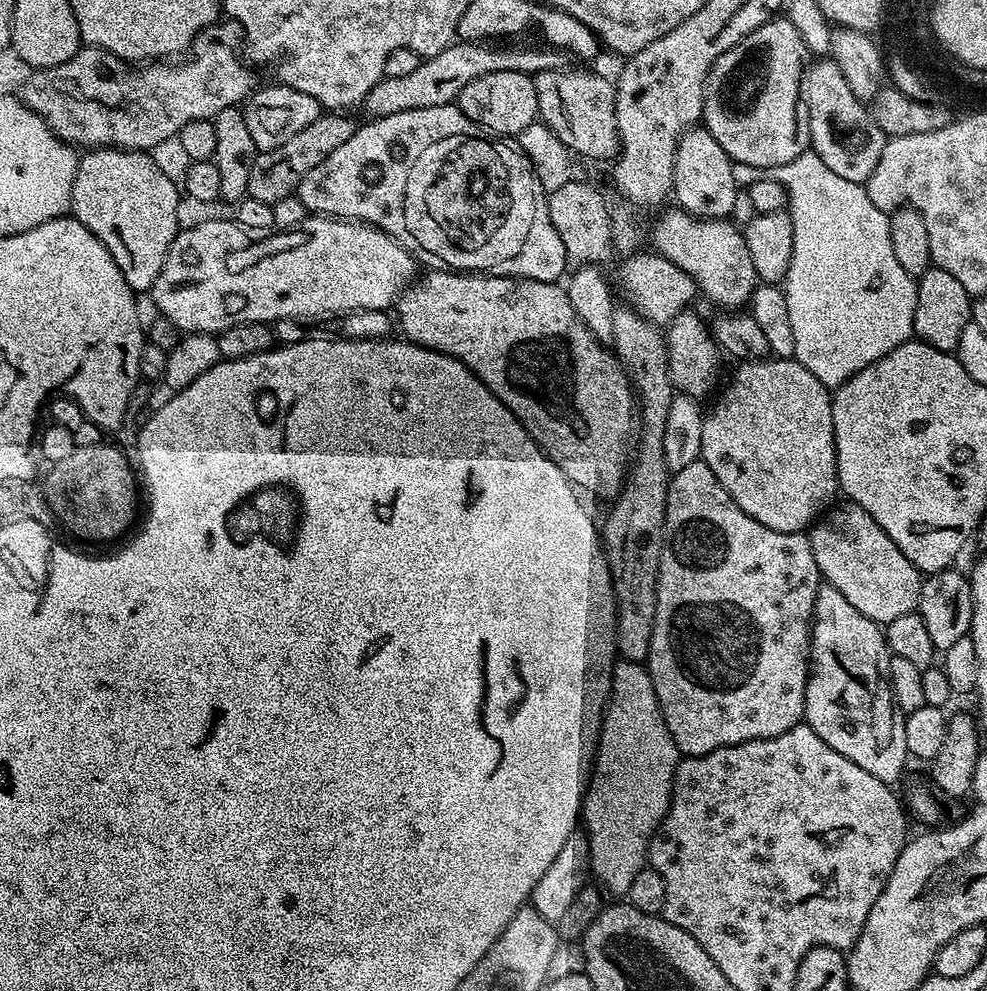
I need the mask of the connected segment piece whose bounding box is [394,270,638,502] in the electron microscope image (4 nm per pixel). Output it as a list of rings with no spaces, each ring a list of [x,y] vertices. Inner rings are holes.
[[[432,270],[427,274],[429,276],[421,275],[394,305],[399,331],[401,328],[405,332],[401,333],[411,343],[421,344],[423,348],[432,348],[435,352],[441,352],[462,361],[516,415],[518,422],[522,422],[522,426],[530,434],[530,438],[534,438],[534,442],[543,450],[544,455],[549,456],[558,465],[562,474],[566,474],[566,478],[573,486],[580,490],[585,488],[586,491],[601,496],[605,502],[619,496],[630,467],[630,449],[633,447],[634,433],[638,428],[638,401],[632,390],[632,383],[628,380],[628,373],[624,371],[615,355],[597,340],[594,334],[590,334],[590,330],[578,318],[578,314],[574,314],[574,306],[570,306],[567,291],[559,283],[527,280],[521,276],[490,276],[451,270]]]

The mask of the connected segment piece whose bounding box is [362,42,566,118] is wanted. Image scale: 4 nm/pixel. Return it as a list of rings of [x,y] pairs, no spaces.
[[[484,42],[479,43],[453,43],[451,48],[442,50],[442,54],[429,56],[421,59],[418,70],[413,70],[411,74],[406,74],[403,78],[385,78],[379,80],[374,87],[368,91],[368,95],[362,101],[362,108],[369,113],[369,117],[389,116],[398,114],[402,110],[426,110],[430,106],[446,106],[453,103],[459,97],[460,91],[474,82],[474,78],[482,78],[482,74],[496,74],[502,70],[514,70],[515,72],[525,72],[530,77],[535,77],[537,72],[546,70],[560,70],[565,67],[565,53],[558,48],[543,46],[544,48],[487,48],[489,45]]]

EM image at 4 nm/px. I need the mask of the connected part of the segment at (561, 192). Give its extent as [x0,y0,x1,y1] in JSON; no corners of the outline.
[548,178,614,265]

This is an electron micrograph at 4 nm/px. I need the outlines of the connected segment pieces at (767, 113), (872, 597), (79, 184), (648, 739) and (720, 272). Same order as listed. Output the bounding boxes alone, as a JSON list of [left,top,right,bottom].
[[702,18,809,170],[807,503,922,626],[70,146,181,294],[582,659,678,898],[651,206,758,310]]

